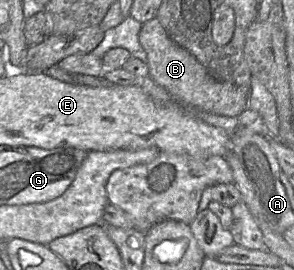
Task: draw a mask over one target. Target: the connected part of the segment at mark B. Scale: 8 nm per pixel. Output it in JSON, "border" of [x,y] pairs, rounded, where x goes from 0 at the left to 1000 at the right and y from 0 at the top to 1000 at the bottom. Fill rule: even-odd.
{"border":[[[531,63],[483,89],[473,119],[473,156],[500,204],[507,281],[531,311],[568,333],[619,393],[656,393],[701,415],[772,433],[810,433],[844,396],[840,344],[782,304],[745,300],[724,289],[650,196],[599,163],[571,133]]]}

